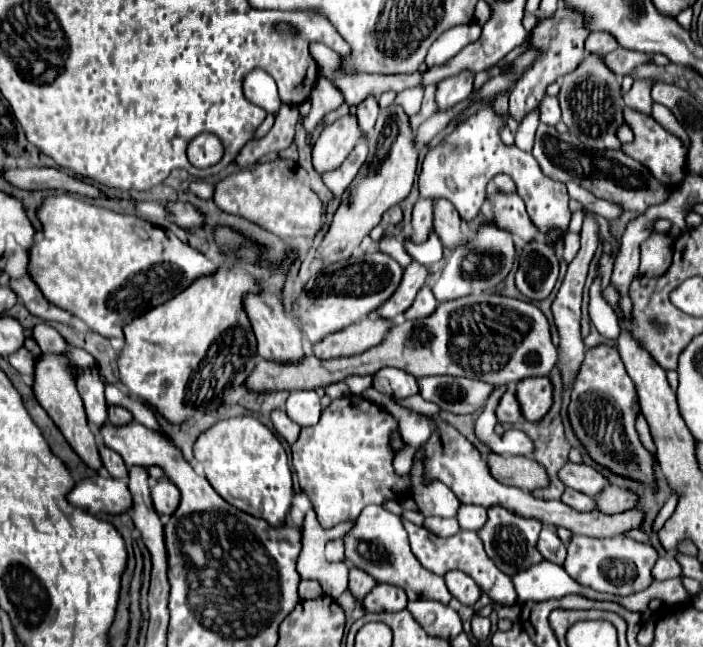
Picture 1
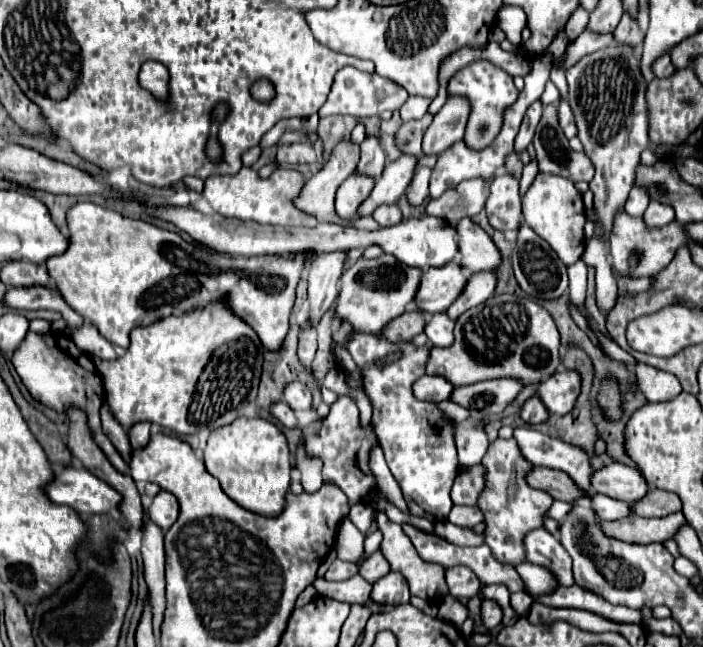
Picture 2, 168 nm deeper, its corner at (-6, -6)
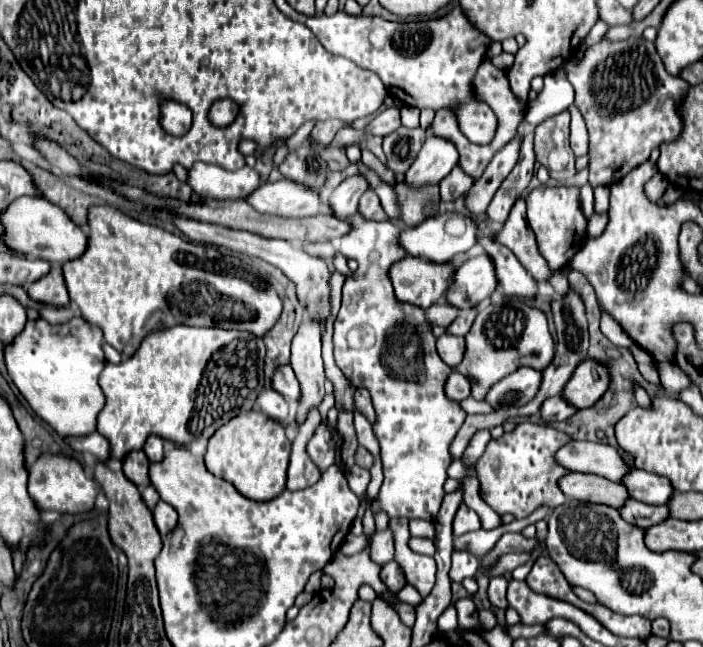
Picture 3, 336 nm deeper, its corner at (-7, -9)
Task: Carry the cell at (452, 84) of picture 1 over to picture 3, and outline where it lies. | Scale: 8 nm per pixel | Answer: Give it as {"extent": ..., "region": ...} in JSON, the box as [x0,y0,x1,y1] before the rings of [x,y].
{"extent":[403,134,459,188],"region":[[[429,134],[419,156],[411,164],[411,168],[405,172],[403,182],[409,188],[439,184],[457,166],[457,160],[459,160],[457,148],[449,140]]]}

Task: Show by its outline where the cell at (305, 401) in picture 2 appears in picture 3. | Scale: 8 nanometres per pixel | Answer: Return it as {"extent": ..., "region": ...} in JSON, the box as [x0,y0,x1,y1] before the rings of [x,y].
{"extent":[271,364,299,404],"region":[[[285,364],[283,368],[277,368],[273,378],[271,378],[271,388],[275,392],[279,392],[281,396],[285,396],[285,400],[289,400],[291,404],[295,404],[299,400],[299,382],[295,378],[295,372],[289,364]]]}

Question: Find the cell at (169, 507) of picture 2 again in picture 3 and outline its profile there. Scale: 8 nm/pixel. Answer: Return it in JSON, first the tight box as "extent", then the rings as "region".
{"extent":[153,500,177,536],"region":[[[159,500],[157,506],[155,506],[155,510],[153,510],[153,520],[155,520],[161,536],[165,536],[165,534],[169,534],[175,528],[175,524],[177,524],[177,512],[169,504],[165,504],[163,500]]]}

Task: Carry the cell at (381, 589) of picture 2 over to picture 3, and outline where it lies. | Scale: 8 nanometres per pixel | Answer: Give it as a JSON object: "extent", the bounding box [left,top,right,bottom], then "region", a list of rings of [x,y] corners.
{"extent":[381,562,405,592],"region":[[[387,562],[383,568],[381,568],[381,578],[385,580],[385,584],[391,588],[391,592],[397,592],[403,584],[405,584],[405,576],[399,568],[397,562]]]}

